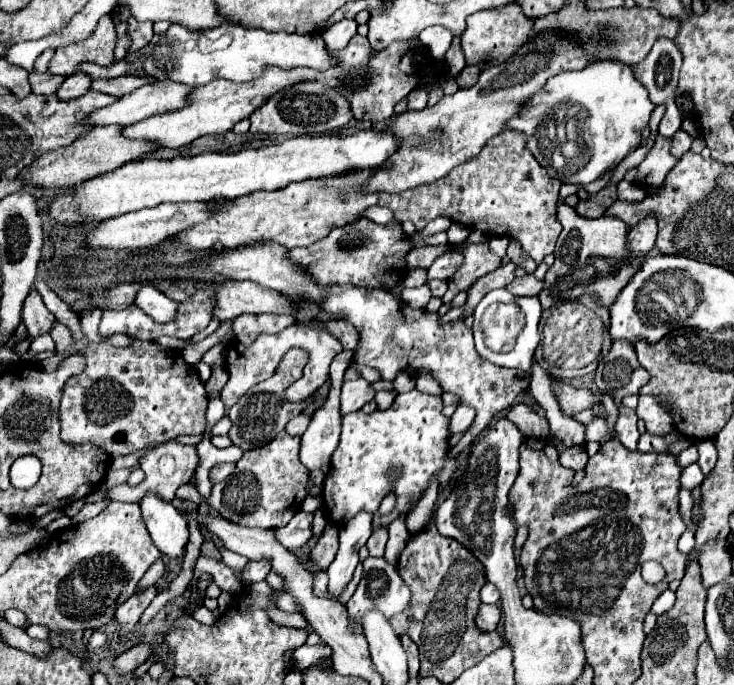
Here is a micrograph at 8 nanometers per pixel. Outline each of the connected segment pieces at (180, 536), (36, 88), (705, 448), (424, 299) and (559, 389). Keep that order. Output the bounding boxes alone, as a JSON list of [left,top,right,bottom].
[[141,494,189,558],[29,72,65,94],[697,440,717,476],[401,284,431,310],[551,380,603,418]]

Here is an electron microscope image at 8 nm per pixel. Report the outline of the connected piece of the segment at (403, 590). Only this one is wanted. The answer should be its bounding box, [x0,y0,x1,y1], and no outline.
[347,558,411,626]

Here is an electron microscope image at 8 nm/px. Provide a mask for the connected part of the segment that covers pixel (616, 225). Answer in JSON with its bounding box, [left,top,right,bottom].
[539,204,641,308]

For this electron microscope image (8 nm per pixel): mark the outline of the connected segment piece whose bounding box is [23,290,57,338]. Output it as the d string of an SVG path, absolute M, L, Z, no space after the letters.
M29 292L29 296L25 298L25 304L23 304L23 320L25 324L31 328L31 336L41 336L41 334L47 334L53 324L57 322L57 318L45 308L39 292Z

